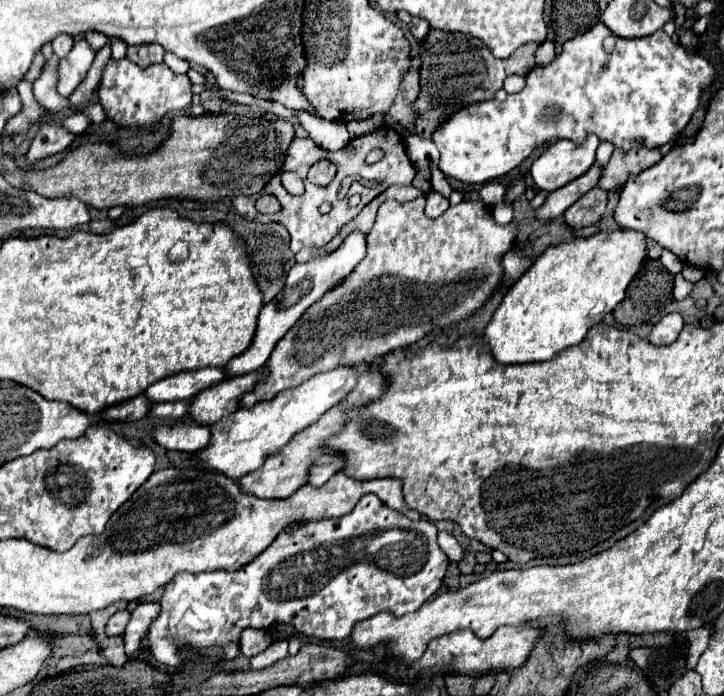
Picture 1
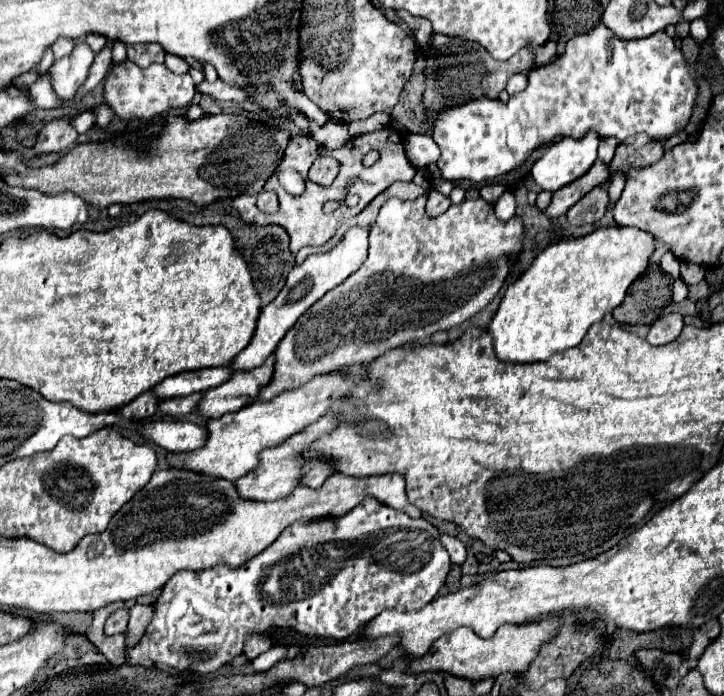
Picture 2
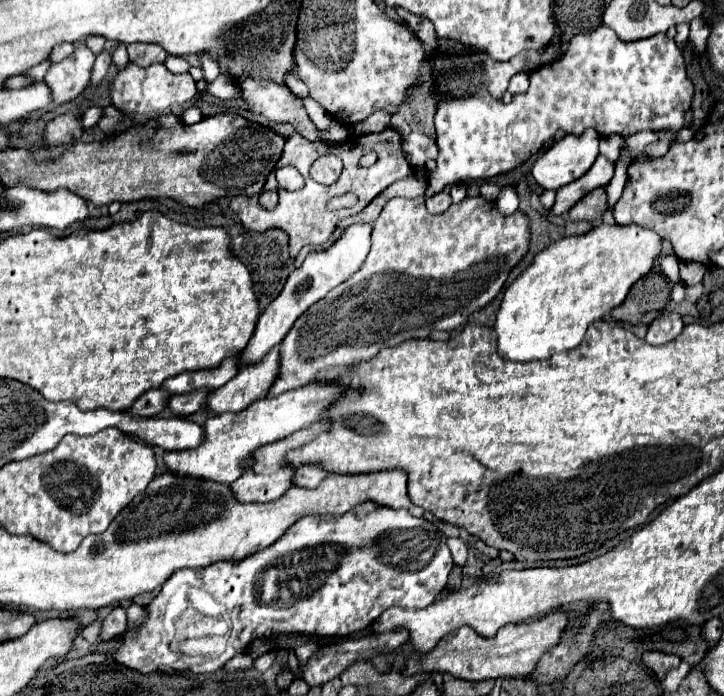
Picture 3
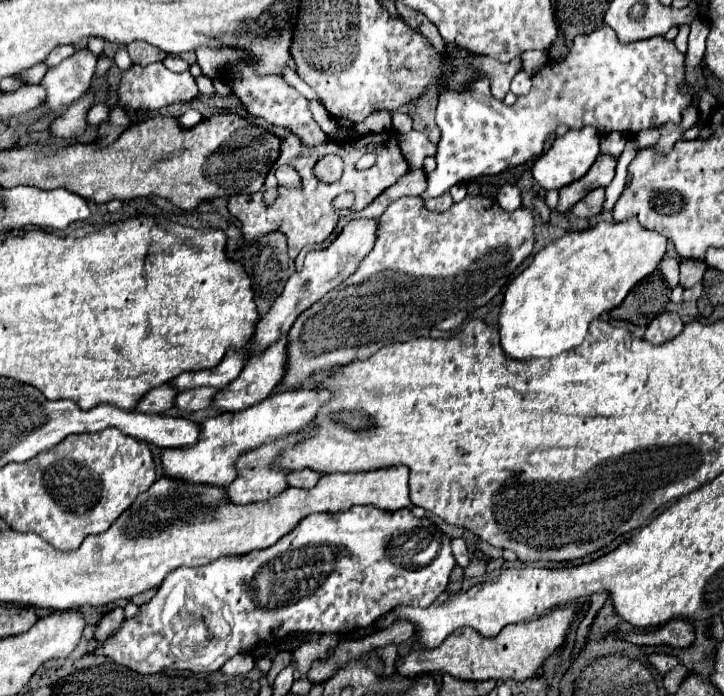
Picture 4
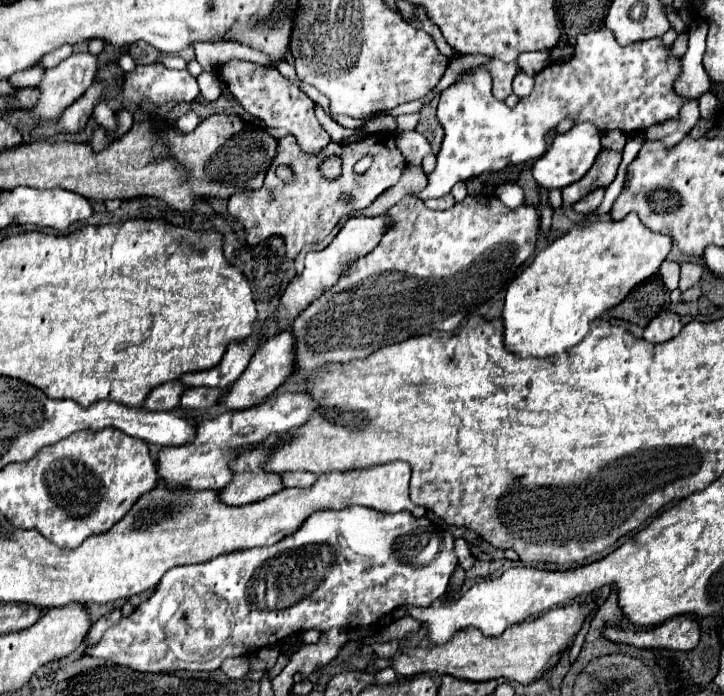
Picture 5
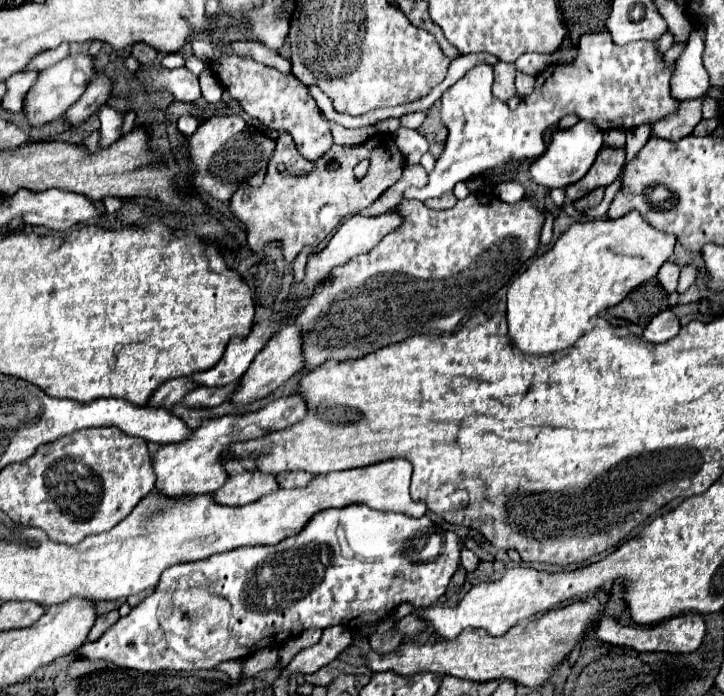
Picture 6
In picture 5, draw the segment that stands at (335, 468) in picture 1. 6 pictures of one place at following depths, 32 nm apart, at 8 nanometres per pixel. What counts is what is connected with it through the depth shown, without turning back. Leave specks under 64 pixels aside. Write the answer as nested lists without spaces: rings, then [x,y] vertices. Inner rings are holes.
[[[284,472],[282,474],[286,488],[308,488],[314,484],[316,474],[312,472]]]

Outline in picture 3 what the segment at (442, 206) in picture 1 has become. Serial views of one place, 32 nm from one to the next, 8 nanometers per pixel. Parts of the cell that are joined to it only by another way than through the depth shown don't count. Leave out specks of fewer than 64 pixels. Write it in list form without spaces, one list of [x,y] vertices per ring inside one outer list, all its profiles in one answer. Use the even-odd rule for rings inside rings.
[[[446,192],[426,198],[426,208],[430,214],[442,214],[442,212],[446,212],[446,208],[450,208],[450,204],[452,204],[452,198]]]

